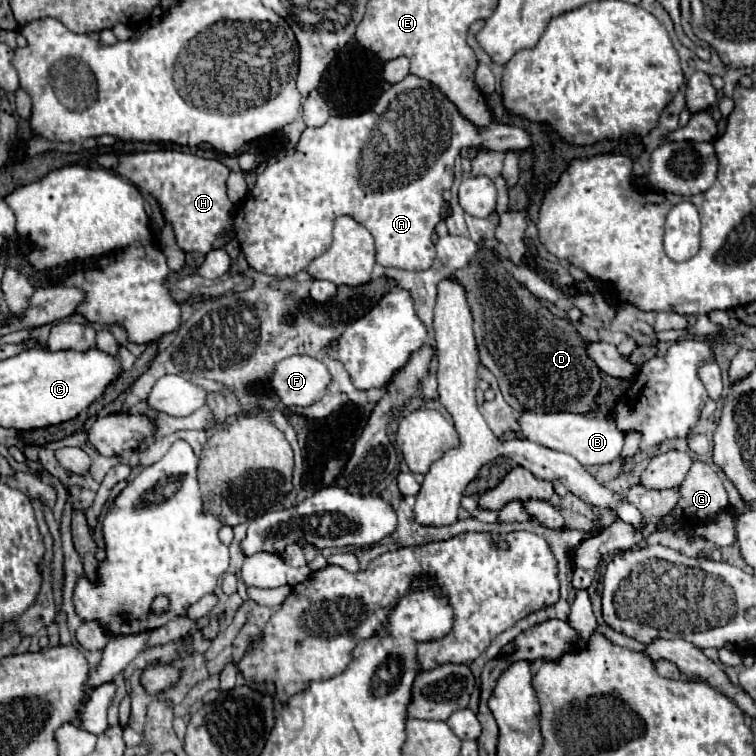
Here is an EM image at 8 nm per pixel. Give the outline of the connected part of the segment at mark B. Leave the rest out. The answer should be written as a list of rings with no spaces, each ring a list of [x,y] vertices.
[[[524,412],[520,418],[520,432],[524,438],[542,444],[550,450],[572,454],[582,466],[612,464],[620,460],[624,446],[624,432],[618,430],[612,422],[604,418],[586,418],[582,414],[572,414],[572,412],[556,412],[556,414]]]

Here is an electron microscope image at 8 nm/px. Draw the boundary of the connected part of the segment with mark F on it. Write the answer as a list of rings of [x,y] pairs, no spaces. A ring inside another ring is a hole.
[[[304,354],[278,362],[270,378],[270,386],[276,390],[274,400],[286,408],[312,406],[324,396],[330,382],[326,364]]]

